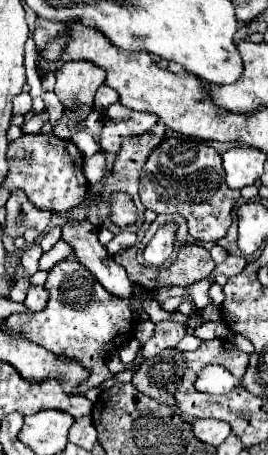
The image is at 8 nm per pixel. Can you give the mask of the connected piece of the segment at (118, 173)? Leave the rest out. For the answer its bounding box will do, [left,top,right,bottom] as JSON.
[102,122,166,228]

